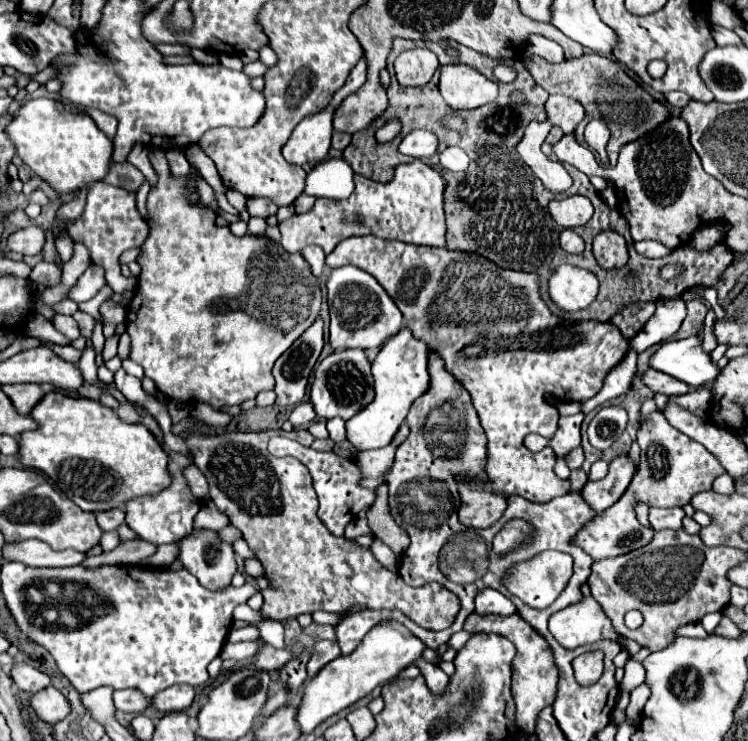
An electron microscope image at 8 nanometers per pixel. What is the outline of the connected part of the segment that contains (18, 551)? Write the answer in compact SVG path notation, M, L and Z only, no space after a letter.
M24 540L24 542L14 542L14 544L6 542L2 548L2 556L4 556L4 560L22 562L32 568L76 566L86 558L84 554L80 554L76 550L54 552L50 546L44 546L44 542L36 542L36 540Z

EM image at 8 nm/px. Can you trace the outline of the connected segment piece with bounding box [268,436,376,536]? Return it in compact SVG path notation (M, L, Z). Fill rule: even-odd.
M280 436L274 437L269 441L268 451L272 452L274 456L296 456L310 470L312 486L314 486L314 490L318 494L318 502L320 502L318 518L322 520L322 524L328 528L330 534L343 536L346 526L356 518L356 514L362 508L370 508L372 506L376 494L364 494L364 492L361 492L361 490L364 490L359 484L362 474L358 464L356 464L356 460L338 456L332 450L330 452L318 452L318 450L300 446L298 442Z

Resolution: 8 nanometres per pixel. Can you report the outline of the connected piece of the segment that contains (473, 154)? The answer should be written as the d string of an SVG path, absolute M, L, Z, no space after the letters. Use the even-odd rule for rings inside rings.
M398 38L394 42L392 54L388 56L388 70L390 70L390 76L392 76L392 84L388 88L388 102L390 104L388 104L386 112L368 130L352 136L350 146L344 150L344 160L352 166L352 170L356 174L362 174L362 176L366 176L370 180L376 180L376 182L390 182L396 166L400 162L410 162L412 160L410 156L402 156L398 152L398 144L414 128L426 128L426 130L434 132L436 136L446 136L448 146L450 144L460 146L470 156L472 162L470 162L468 170L462 172L462 174L446 172L446 196L444 196L446 198L446 202L444 202L446 204L444 206L446 208L446 226L448 226L446 248L482 254L482 256L490 258L492 262L496 262L500 268L538 272L540 274L540 284L542 284L540 292L542 292L544 302L548 304L548 308L554 314L558 314L558 316L562 316L570 322L578 322L578 320L608 322L616 312L620 312L628 304L658 302L658 300L664 300L664 298L676 298L676 296L684 294L686 290L690 290L698 284L714 286L722 278L724 270L732 264L732 252L724 244L714 246L712 250L708 250L708 254L698 254L696 250L692 250L688 246L682 246L682 248L676 250L676 254L670 254L668 258L649 259L641 256L636 250L632 250L634 242L630 238L626 218L618 210L610 210L602 202L602 198L598 196L594 186L590 184L588 176L582 174L578 168L566 164L566 162L562 162L562 164L564 164L564 168L568 170L568 174L572 176L574 182L568 190L560 192L558 198L562 200L562 198L572 196L572 194L582 194L582 196L592 200L594 216L588 222L586 250L580 256L572 256L570 252L564 252L558 246L558 228L554 228L556 224L554 224L552 216L548 214L546 188L542 188L540 178L534 176L534 172L522 162L520 154L516 152L516 146L522 140L524 128L530 124L530 120L538 120L538 122L546 120L544 102L548 98L548 92L544 92L542 86L538 86L534 82L534 78L528 74L528 70L522 66L520 60L504 60L504 64L508 64L516 70L514 84L498 82L500 96L498 96L496 102L488 104L486 108L476 108L476 110L468 110L468 112L454 112L454 110L450 110L450 106L442 100L442 96L438 92L438 74L434 76L434 80L430 80L426 86L420 86L420 88L406 88L406 86L400 86L396 82L394 60L406 48L408 48L406 40ZM512 88L520 88L526 94L528 104L524 104L524 106L508 104L506 106L506 90L512 90ZM448 114L462 116L462 120L466 124L466 130L462 134L446 130L442 126L442 118L448 116ZM390 118L400 120L402 130L394 140L390 140L386 144L380 144L374 138L374 130L384 126ZM602 230L616 230L626 238L628 248L630 248L630 262L622 270L604 270L602 266L598 266L598 262L592 254L592 238ZM554 264L576 264L576 266L586 268L586 270L590 270L598 276L600 292L588 308L584 308L580 312L562 312L560 308L554 306L554 302L550 300L550 294L548 294L548 278L554 272ZM666 264L682 264L684 270L682 270L682 274L674 276L672 280L662 282L658 272ZM662 284L664 284L664 288L662 288ZM634 288L640 290L642 294L646 294L646 298L634 298Z

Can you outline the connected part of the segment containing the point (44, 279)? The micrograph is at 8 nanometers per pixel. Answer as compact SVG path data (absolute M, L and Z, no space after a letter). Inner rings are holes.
M38 262L38 264L32 268L30 278L32 278L34 282L44 284L44 286L56 286L56 284L60 284L62 268L56 266L56 264L50 264L50 262Z

